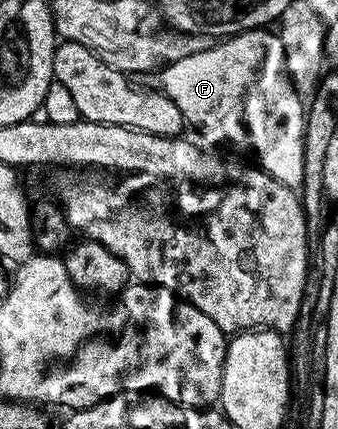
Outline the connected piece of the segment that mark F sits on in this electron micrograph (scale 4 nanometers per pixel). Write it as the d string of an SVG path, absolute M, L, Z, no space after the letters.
M267 27L246 29L244 33L236 33L213 43L205 51L162 66L159 75L158 88L169 99L173 99L173 103L177 103L177 111L181 111L184 122L190 128L192 125L204 137L204 142L232 145L243 153L252 153L255 156L254 164L273 179L293 190L302 186L305 101L295 90L291 74L287 72L283 40L278 32Z

